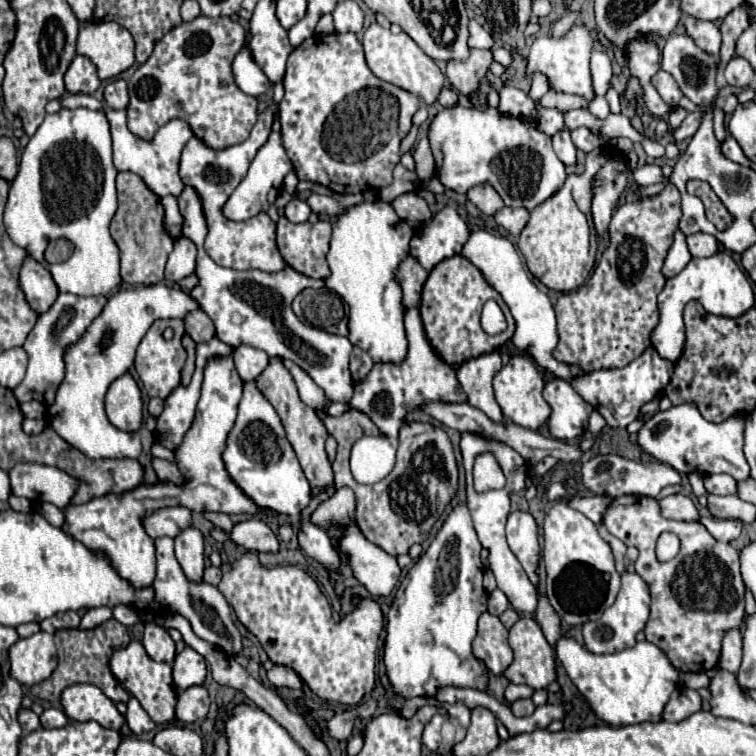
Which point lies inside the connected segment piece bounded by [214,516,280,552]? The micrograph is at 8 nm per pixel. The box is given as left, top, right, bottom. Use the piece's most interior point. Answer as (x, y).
(253, 534)

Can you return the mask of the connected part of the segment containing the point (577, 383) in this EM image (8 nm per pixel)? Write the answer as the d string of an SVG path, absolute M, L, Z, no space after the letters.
M650 346L646 348L638 358L634 358L628 366L624 368L612 368L612 370L600 370L600 372L590 372L576 376L572 380L572 386L576 392L594 406L594 410L606 414L606 424L612 428L626 428L632 420L640 416L640 408L646 402L652 402L664 388L670 384L674 372L674 364L670 360L664 360L658 356L658 352Z

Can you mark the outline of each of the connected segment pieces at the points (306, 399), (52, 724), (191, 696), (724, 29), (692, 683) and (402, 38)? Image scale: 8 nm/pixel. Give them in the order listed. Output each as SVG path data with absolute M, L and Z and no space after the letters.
M284 360L284 366L292 374L299 396L304 404L315 410L324 410L327 407L326 392L300 366L296 366L292 360Z
M48 708L40 714L42 728L62 728L66 722L68 722L68 718L60 708Z
M202 686L188 688L178 694L178 704L176 704L176 720L180 724L192 724L196 720L204 720L210 708L210 698L208 692Z
M740 6L734 8L720 24L720 32L722 32L722 48L720 48L720 58L722 58L722 68L732 60L734 56L734 46L738 36L748 28L750 18L748 12Z
M682 672L680 682L684 682L688 688L694 688L694 690L700 690L700 688L708 688L710 686L710 678L704 672L700 672L700 674Z
M370 24L364 32L362 46L366 52L366 62L370 70L384 82L390 82L398 88L404 88L416 96L420 96L426 104L434 104L444 82L444 74L436 66L436 62L406 34L392 34L390 30L382 28L380 24Z

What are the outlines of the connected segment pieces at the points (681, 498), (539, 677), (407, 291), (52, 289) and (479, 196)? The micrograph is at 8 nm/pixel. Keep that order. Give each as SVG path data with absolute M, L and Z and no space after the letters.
M672 494L660 500L662 516L670 520L698 520L698 510L694 502L684 494Z
M522 616L512 628L510 628L510 648L514 650L514 662L510 664L510 668L504 672L504 676L514 682L514 684L526 684L534 690L544 690L548 688L552 682L556 682L556 652L554 648L548 644L546 636L542 634L540 624L534 620L534 616Z
M406 256L396 270L396 282L402 288L404 308L420 308L420 290L428 278L428 270L414 258Z
M30 256L20 266L20 288L36 314L48 312L58 294L50 272Z
M480 184L468 190L468 200L480 208L482 214L486 216L494 216L502 206L502 198L498 196L498 192L494 192L494 188L490 188L490 184Z

